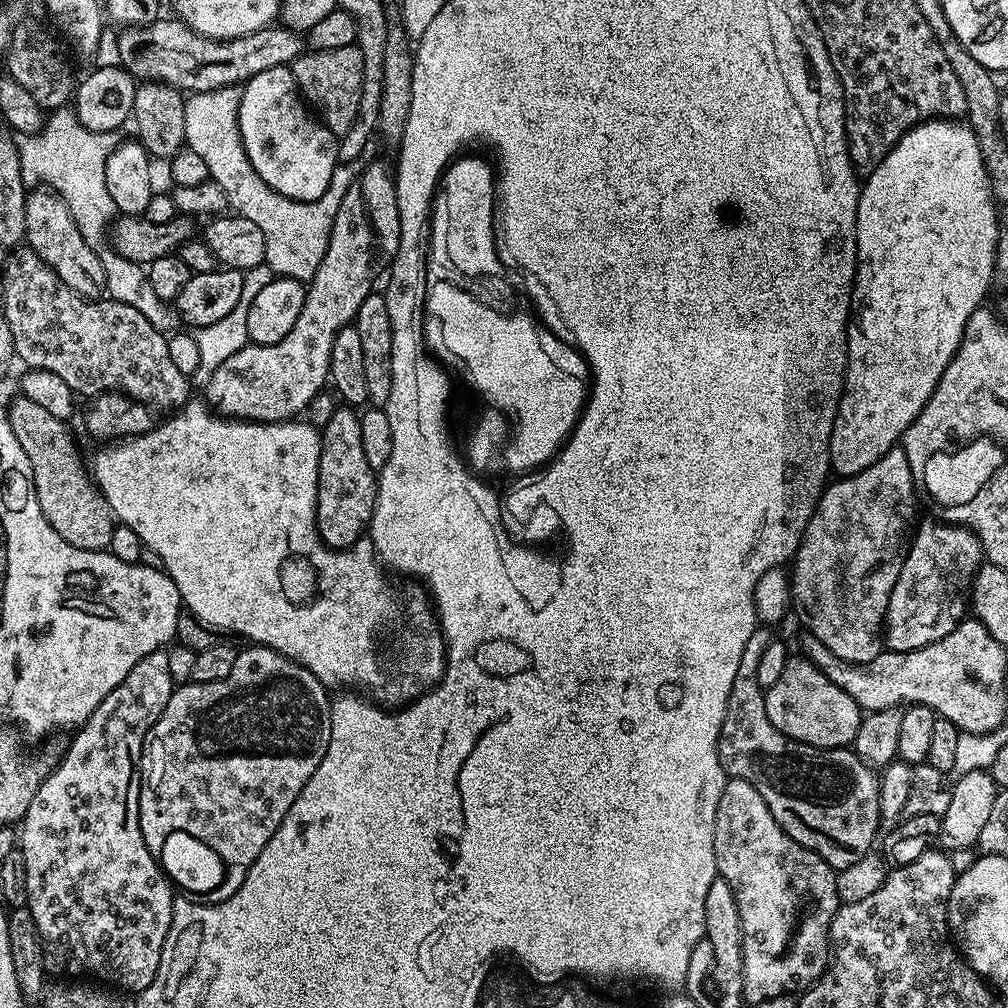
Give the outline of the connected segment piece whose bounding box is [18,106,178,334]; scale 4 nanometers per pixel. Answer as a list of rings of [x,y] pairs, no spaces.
[[[65,106],[53,111],[39,132],[25,135],[19,141],[20,173],[25,185],[43,186],[58,193],[66,202],[78,230],[82,230],[82,238],[86,238],[91,248],[99,250],[107,295],[126,306],[134,306],[134,310],[138,310],[138,314],[142,314],[142,318],[146,318],[150,326],[168,334],[171,333],[171,328],[178,324],[177,313],[162,298],[158,298],[158,294],[154,294],[141,265],[122,258],[122,254],[105,246],[110,236],[110,225],[118,212],[106,186],[107,159],[117,145],[116,132],[86,130],[75,111]]]

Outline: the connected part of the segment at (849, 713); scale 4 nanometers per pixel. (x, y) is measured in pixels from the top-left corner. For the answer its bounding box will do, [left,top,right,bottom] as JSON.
[764,654,862,748]

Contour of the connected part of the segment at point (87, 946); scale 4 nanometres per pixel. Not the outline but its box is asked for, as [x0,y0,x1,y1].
[18,650,174,994]

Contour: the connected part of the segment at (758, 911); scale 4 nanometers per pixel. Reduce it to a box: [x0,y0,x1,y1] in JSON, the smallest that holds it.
[714,778,842,1006]

